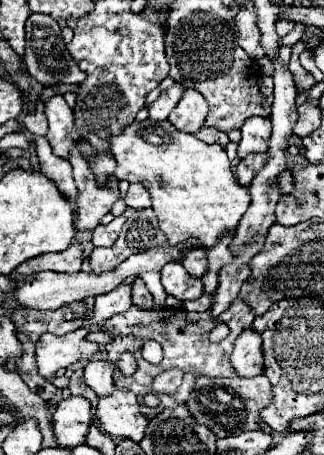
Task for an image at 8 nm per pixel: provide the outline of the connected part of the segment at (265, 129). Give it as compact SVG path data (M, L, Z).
M250 117L242 125L242 139L238 145L238 157L246 157L254 151L268 149L268 137L272 131L272 123L268 117Z

